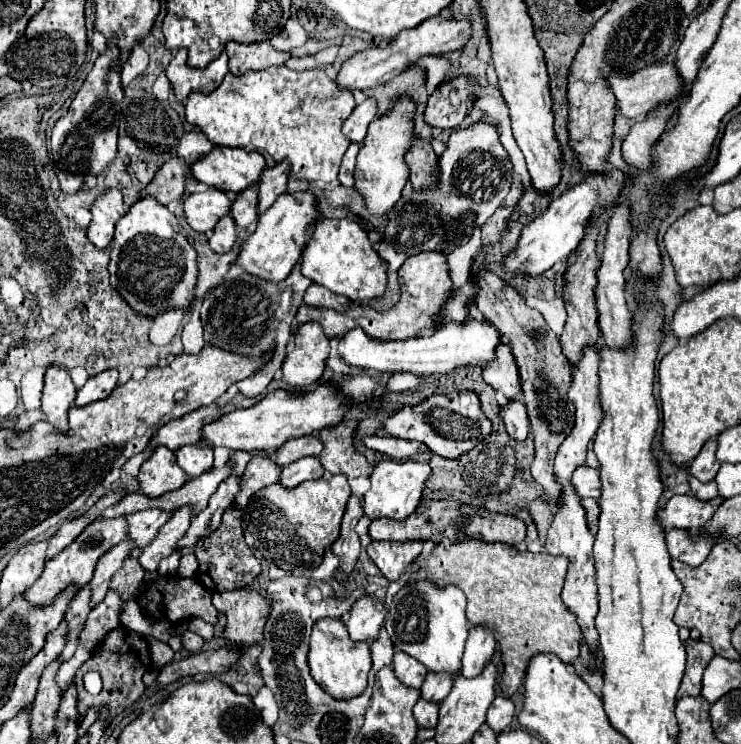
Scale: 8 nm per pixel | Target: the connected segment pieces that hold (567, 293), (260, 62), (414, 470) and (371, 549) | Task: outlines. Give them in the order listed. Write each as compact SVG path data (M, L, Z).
M594 224L586 228L586 236L576 248L574 254L568 258L568 272L564 274L566 278L566 288L564 288L564 302L566 302L566 312L568 320L564 326L564 332L560 336L564 356L568 358L570 366L576 366L580 362L580 354L584 354L584 346L594 346L596 350L602 348L600 342L600 330L598 330L598 310L596 310L596 296L594 296L594 286L596 286L596 236L598 230Z
M270 40L254 42L254 44L228 42L226 52L230 56L230 72L234 74L244 74L246 70L262 70L270 66L280 66L290 58L288 52L278 52L270 44Z
M384 460L380 462L372 476L370 476L370 490L362 496L362 508L364 514L370 520L376 518L394 518L394 520L404 520L408 518L416 506L422 500L424 488L426 488L426 480L430 478L432 468L424 462L412 462L412 460Z
M376 542L366 548L372 562L380 568L388 582L396 582L400 574L416 560L422 550L422 542Z

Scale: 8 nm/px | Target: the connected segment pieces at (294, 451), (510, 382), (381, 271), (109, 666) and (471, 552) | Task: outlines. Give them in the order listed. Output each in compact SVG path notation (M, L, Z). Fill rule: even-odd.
M302 436L302 438L292 438L288 440L280 450L278 450L278 458L276 458L276 464L280 466L288 466L304 456L318 456L324 446L324 442L320 442L318 438L314 436Z
M500 344L496 348L496 360L490 362L484 368L482 378L494 390L502 392L508 400L522 398L522 390L520 390L520 370L516 366L516 360L512 358L512 350L510 350L508 344Z
M320 218L316 222L314 234L306 242L300 264L302 264L302 274L316 282L306 290L304 302L316 308L332 308L340 312L350 310L352 302L364 302L382 296L388 280L386 274L388 266L370 244L368 232L358 222L348 218L342 220ZM348 298L352 298L352 302Z
M116 628L112 630L106 640L104 640L104 650L100 654L94 654L88 662L84 662L78 672L76 672L76 686L78 686L78 710L80 710L80 716L86 714L86 710L90 706L104 706L108 704L110 706L110 714L112 718L116 714L120 714L126 706L130 706L132 702L136 702L142 692L144 692L144 682L142 682L142 676L144 672L152 666L152 660L150 660L150 650L148 650L148 642L146 642L146 636L142 634L136 634L132 630L126 630L126 628ZM90 670L96 670L100 672L102 676L102 692L98 696L90 696L82 684L82 676Z
M442 540L436 544L434 554L428 560L418 562L420 568L428 570L428 580L438 586L454 584L460 586L468 598L466 616L472 624L486 624L492 628L498 644L502 646L502 660L504 660L504 674L500 680L500 688L504 696L512 696L520 690L524 682L524 670L528 670L528 662L532 654L556 654L560 660L572 664L580 654L582 634L580 626L576 626L576 618L562 602L562 586L564 574L568 570L568 558L552 558L552 554L540 552L532 554L528 550L518 550L516 546L508 544L484 544L480 540L466 540L452 544L450 540Z

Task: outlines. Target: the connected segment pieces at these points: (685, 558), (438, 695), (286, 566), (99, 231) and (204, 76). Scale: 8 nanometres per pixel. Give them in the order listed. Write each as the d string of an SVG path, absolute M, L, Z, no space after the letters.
M676 528L666 532L666 546L668 546L670 556L682 560L688 566L700 566L708 558L710 548L718 540L720 536L712 536L712 534L700 536L700 532L692 538L690 532L676 530Z
M428 672L426 680L420 688L422 698L428 698L432 702L442 702L450 694L452 682L456 680L456 676L460 676L460 674L432 674L432 672Z
M326 474L296 488L270 484L250 498L244 510L244 524L246 530L256 538L254 546L278 568L286 572L314 570L322 562L324 548L340 534L340 520L344 516L350 494L350 484L344 474Z
M112 188L96 198L96 202L92 204L92 224L88 226L86 234L88 234L88 240L98 250L104 250L110 246L114 238L114 224L118 218L124 216L124 212L126 210L124 210L120 190Z
M180 48L166 68L166 76L172 82L178 102L184 102L190 92L208 94L208 92L216 90L228 72L228 56L224 52L202 70L190 68L186 64L186 58L188 58L186 48Z

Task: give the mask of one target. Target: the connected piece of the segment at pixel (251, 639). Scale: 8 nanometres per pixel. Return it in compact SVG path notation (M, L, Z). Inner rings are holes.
M238 588L232 592L218 592L212 596L218 610L226 612L228 624L222 638L228 646L252 646L262 642L264 624L270 612L270 602L258 592L248 588Z

